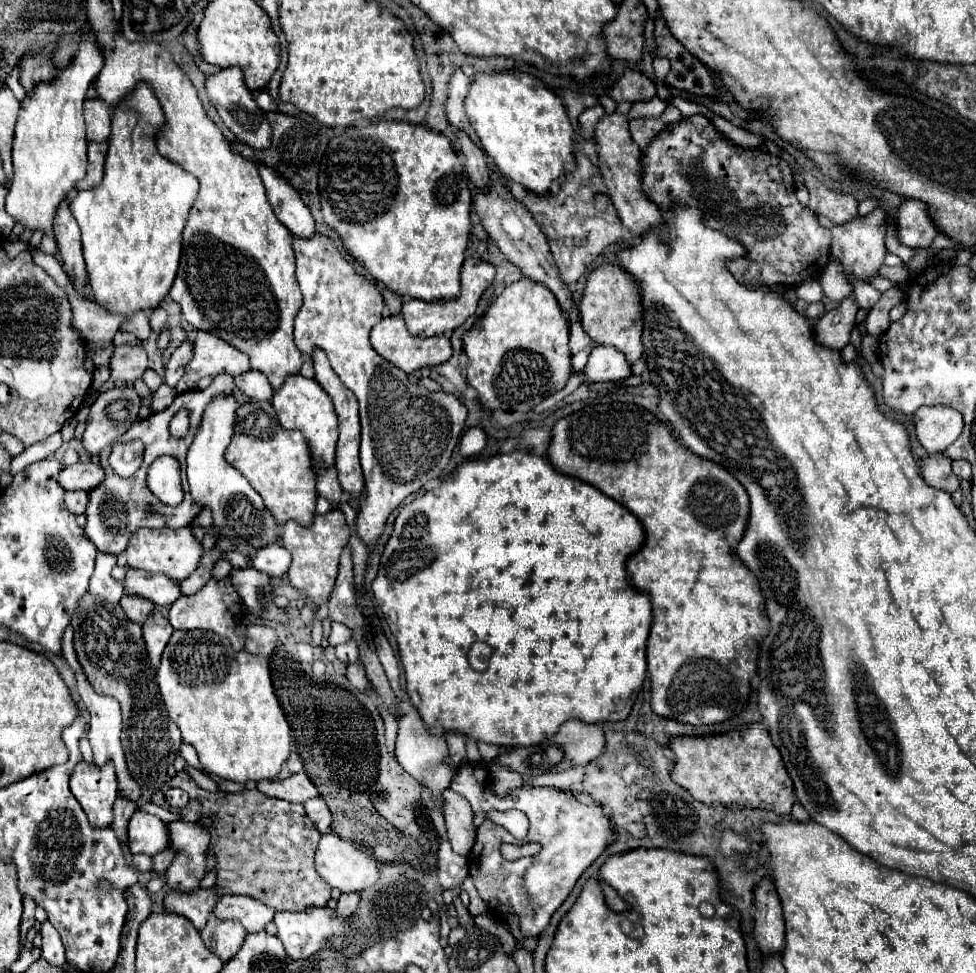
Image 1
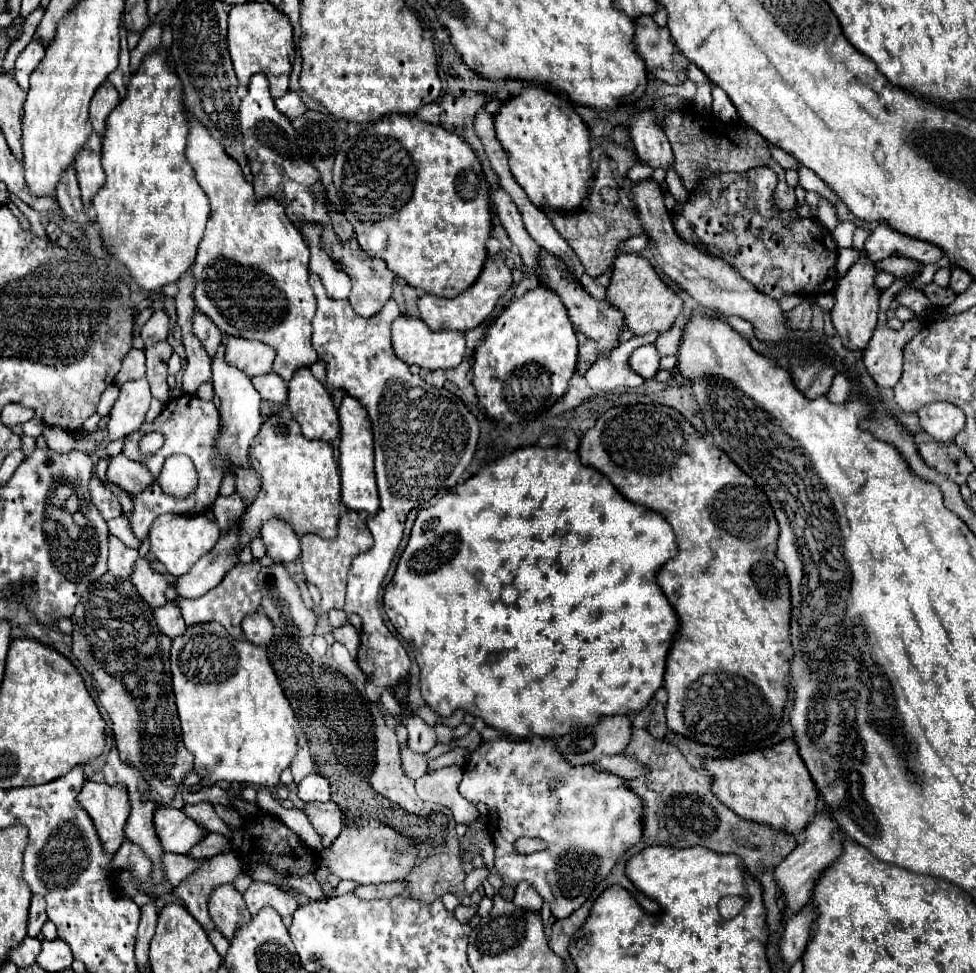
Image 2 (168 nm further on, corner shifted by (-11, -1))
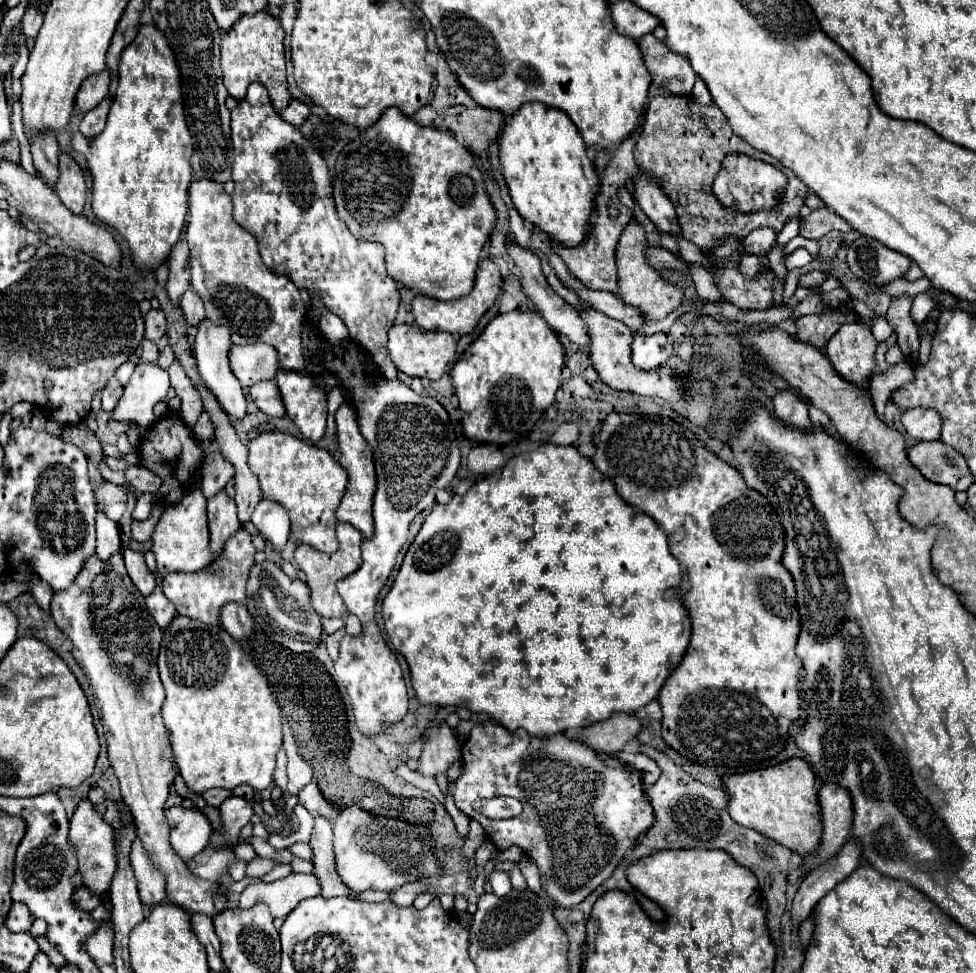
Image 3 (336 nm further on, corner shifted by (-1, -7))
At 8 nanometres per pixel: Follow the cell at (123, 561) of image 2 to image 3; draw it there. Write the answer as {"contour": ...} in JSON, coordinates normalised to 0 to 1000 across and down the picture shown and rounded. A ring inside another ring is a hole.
{"contour":[[[103,520],[99,522],[97,536],[99,536],[99,569],[103,576],[112,576],[114,569],[124,565],[120,536],[114,536],[114,532],[110,532],[108,524],[103,524]]]}

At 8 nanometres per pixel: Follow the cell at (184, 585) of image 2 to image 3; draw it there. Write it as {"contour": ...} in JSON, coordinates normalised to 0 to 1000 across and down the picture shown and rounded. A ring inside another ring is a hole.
{"contour":[[[231,504],[212,512],[212,528],[214,528],[214,547],[216,547],[216,565],[222,573],[231,555],[245,545],[243,522],[241,516],[231,508]]]}

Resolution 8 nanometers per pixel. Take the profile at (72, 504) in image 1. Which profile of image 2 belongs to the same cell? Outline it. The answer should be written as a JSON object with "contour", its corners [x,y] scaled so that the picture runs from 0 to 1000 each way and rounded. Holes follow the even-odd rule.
{"contour":[[[95,489],[91,493],[91,508],[93,508],[93,516],[101,522],[103,530],[108,534],[120,532],[124,528],[124,518],[122,518],[120,510],[99,489]]]}

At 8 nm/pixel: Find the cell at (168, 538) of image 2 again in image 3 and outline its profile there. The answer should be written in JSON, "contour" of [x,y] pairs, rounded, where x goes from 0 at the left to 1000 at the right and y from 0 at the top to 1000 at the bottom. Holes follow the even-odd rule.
{"contour":[[[204,502],[194,504],[181,520],[171,520],[157,547],[157,569],[161,573],[161,588],[171,592],[173,588],[200,588],[216,580],[218,567],[214,563],[214,541],[210,526],[212,512]]]}

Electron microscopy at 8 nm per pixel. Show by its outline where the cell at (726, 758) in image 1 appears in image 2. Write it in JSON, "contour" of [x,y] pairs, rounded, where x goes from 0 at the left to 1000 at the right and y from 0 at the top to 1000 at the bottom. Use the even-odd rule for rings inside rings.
{"contour":[[[813,758],[786,771],[761,773],[749,779],[720,779],[720,789],[728,795],[728,814],[733,814],[733,820],[759,841],[817,857],[835,839],[837,812]]]}

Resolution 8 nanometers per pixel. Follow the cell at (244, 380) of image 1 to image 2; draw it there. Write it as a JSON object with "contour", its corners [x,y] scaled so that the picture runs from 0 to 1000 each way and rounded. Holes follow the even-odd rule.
{"contour":[[[282,382],[261,386],[261,388],[259,388],[259,397],[261,397],[261,401],[267,405],[269,411],[288,413],[288,415],[294,413],[294,395],[292,395]]]}

